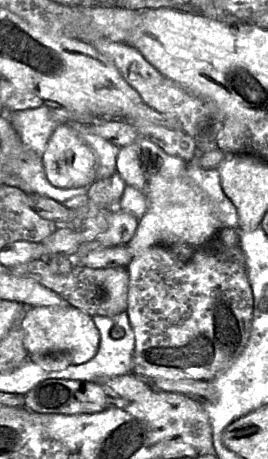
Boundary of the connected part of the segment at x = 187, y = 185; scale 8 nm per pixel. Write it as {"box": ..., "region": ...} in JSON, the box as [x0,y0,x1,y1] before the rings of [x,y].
{"box":[117,137,222,259],"region":[[[144,137],[119,148],[117,172],[127,186],[144,192],[148,203],[146,212],[139,218],[135,235],[127,245],[133,257],[160,244],[170,248],[178,257],[186,259],[195,249],[212,241],[222,228],[209,199],[190,180],[186,164],[180,157],[167,154],[160,146]]]}

